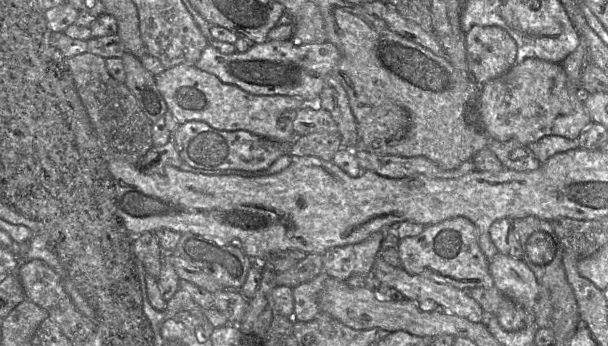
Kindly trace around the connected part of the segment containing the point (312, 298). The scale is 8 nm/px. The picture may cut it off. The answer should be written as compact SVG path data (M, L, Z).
M321 272L313 280L292 288L294 297L292 317L294 320L306 322L321 312L318 297L329 278L328 274Z

